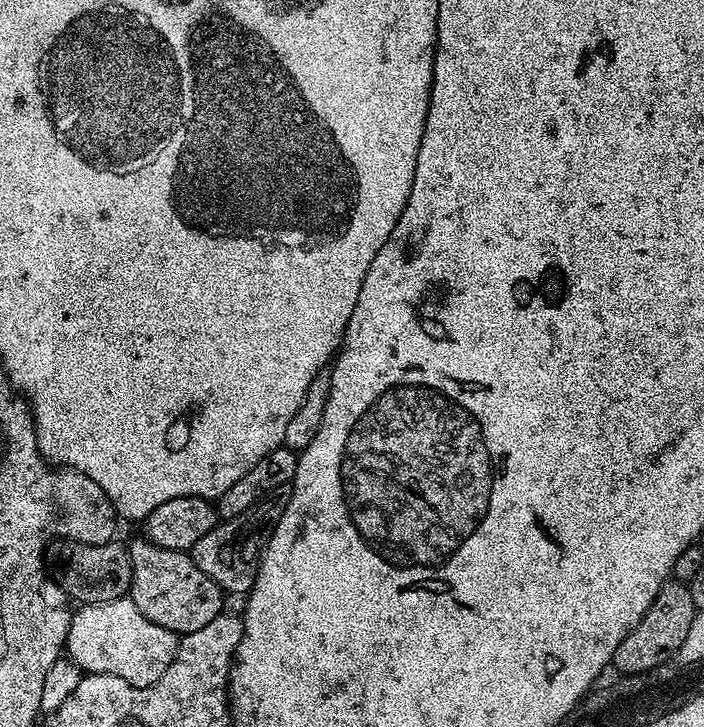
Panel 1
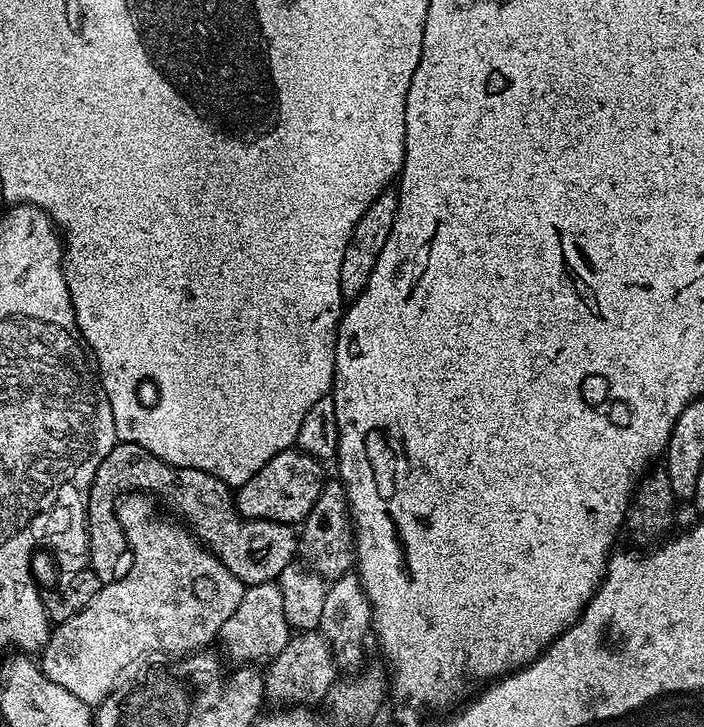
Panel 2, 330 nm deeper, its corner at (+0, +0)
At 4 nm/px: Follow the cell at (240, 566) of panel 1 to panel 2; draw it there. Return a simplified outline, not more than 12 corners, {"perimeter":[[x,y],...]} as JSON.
{"perimeter":[[325,483],[298,552],[328,582],[353,567],[348,493]]}

